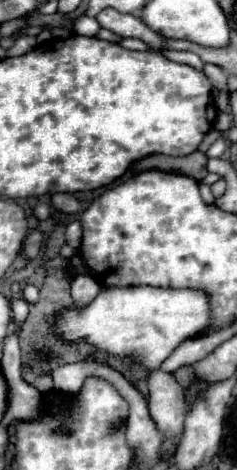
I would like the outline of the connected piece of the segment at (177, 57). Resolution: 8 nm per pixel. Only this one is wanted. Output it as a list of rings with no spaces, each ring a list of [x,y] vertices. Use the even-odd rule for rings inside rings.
[[[162,49],[160,51],[166,59],[170,59],[170,61],[176,61],[176,63],[186,63],[186,65],[194,65],[194,67],[198,67],[198,69],[202,69],[202,61],[200,61],[200,57],[198,55],[194,55],[194,53],[188,53],[188,51],[166,51],[166,49]]]

